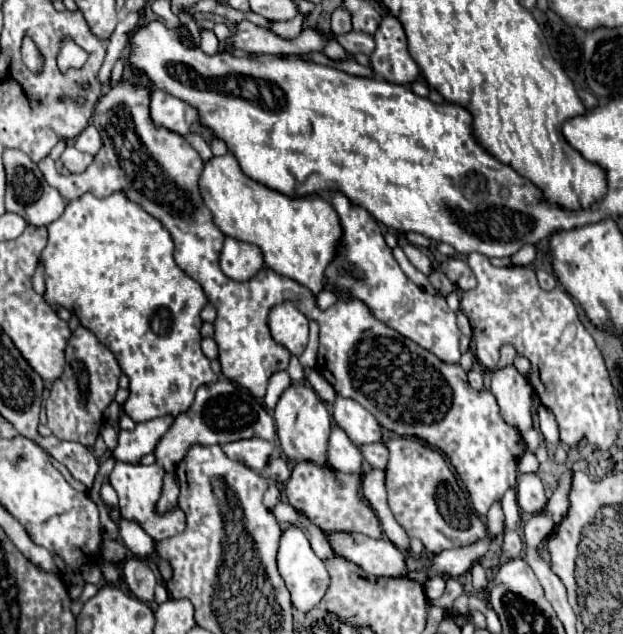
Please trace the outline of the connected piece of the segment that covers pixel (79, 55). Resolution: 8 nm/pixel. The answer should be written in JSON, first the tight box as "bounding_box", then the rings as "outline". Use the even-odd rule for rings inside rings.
{"bounding_box":[57,37,87,73],"outline":[[[65,37],[61,41],[61,49],[57,53],[57,65],[59,65],[59,71],[65,73],[69,67],[73,69],[81,69],[87,61],[87,53],[71,39],[71,37]]]}

